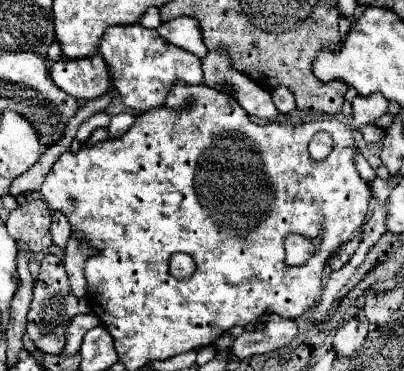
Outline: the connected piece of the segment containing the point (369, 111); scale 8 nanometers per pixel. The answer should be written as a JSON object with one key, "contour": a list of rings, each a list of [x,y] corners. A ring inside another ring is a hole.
{"contour":[[[376,93],[376,95],[368,95],[368,97],[362,97],[358,95],[354,101],[352,101],[352,121],[354,121],[354,127],[360,129],[364,125],[374,125],[378,117],[382,117],[384,113],[388,113],[388,99],[384,99],[384,95]]]}

